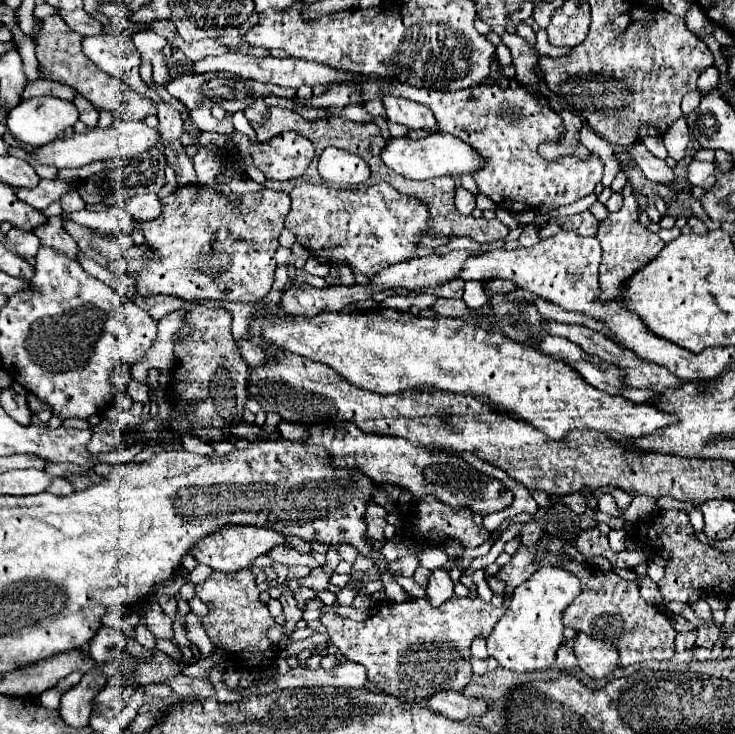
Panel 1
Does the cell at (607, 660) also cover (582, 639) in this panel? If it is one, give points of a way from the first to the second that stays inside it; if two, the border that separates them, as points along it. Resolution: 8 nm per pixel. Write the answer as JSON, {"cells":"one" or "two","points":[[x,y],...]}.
{"cells":"one","points":[[594,652]]}

